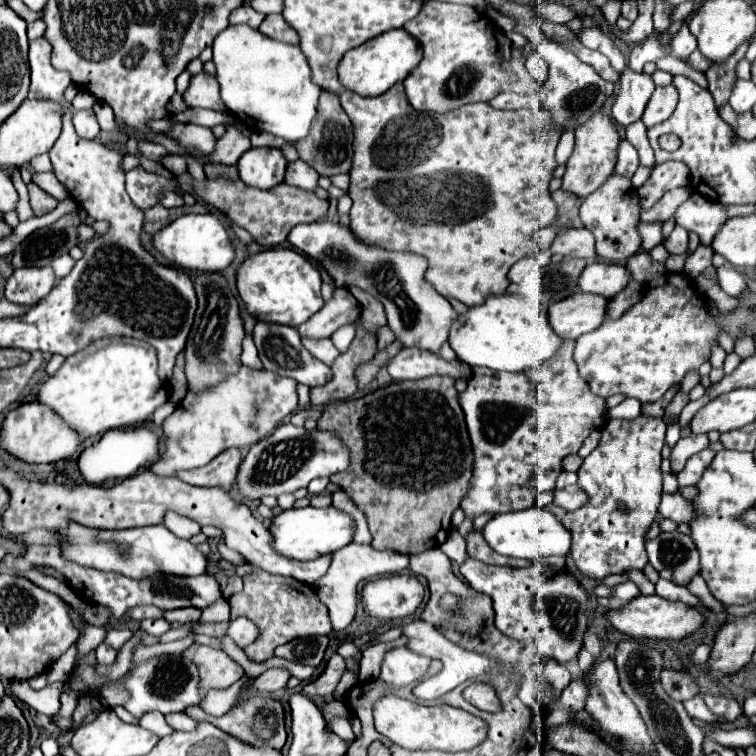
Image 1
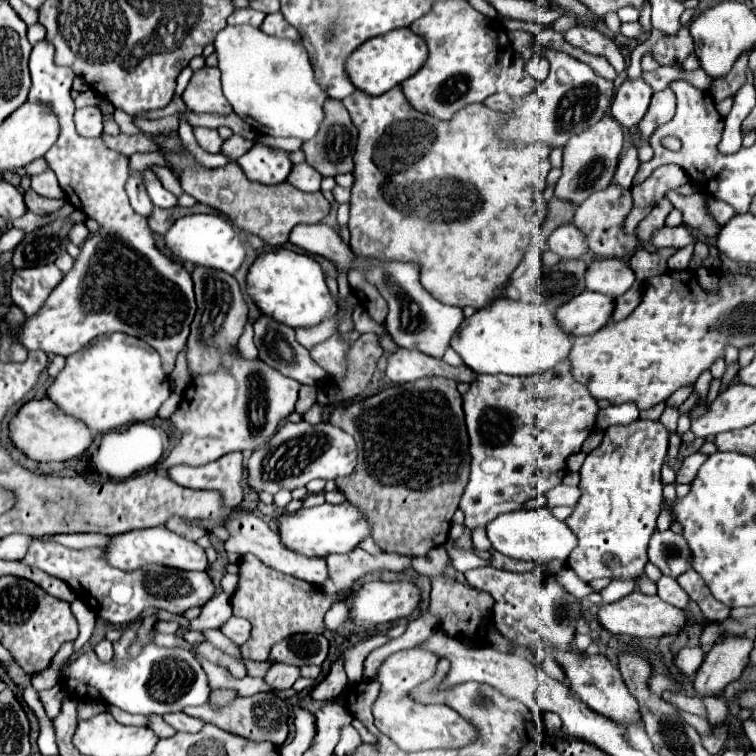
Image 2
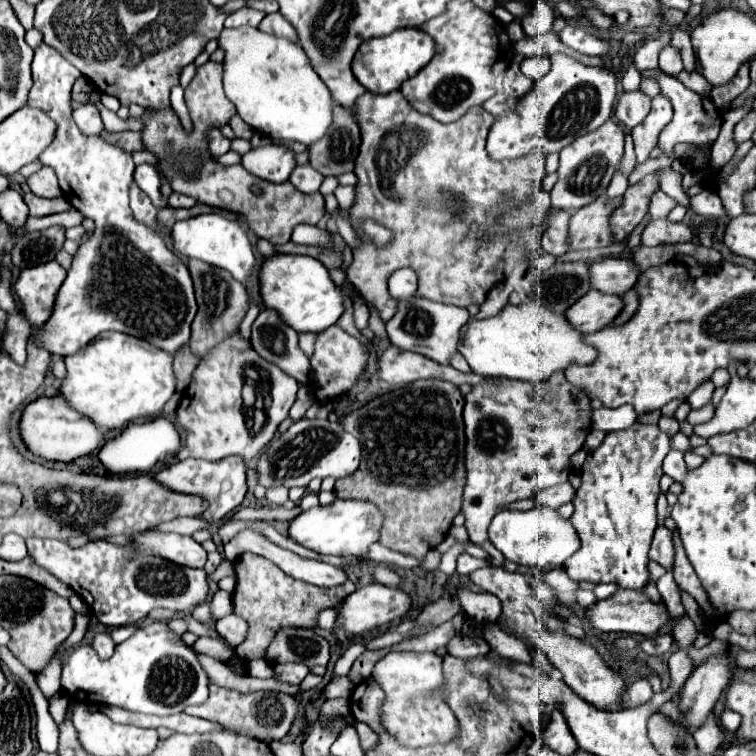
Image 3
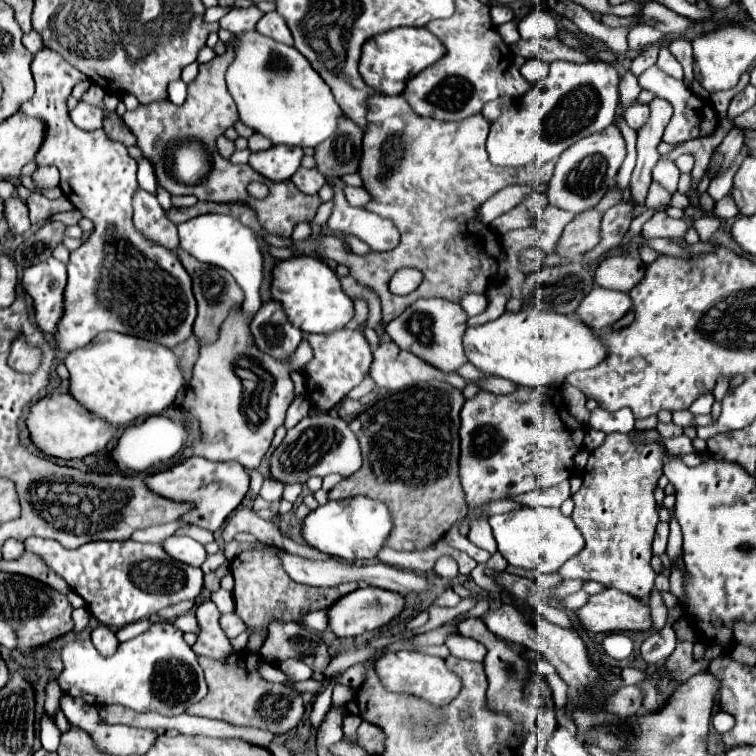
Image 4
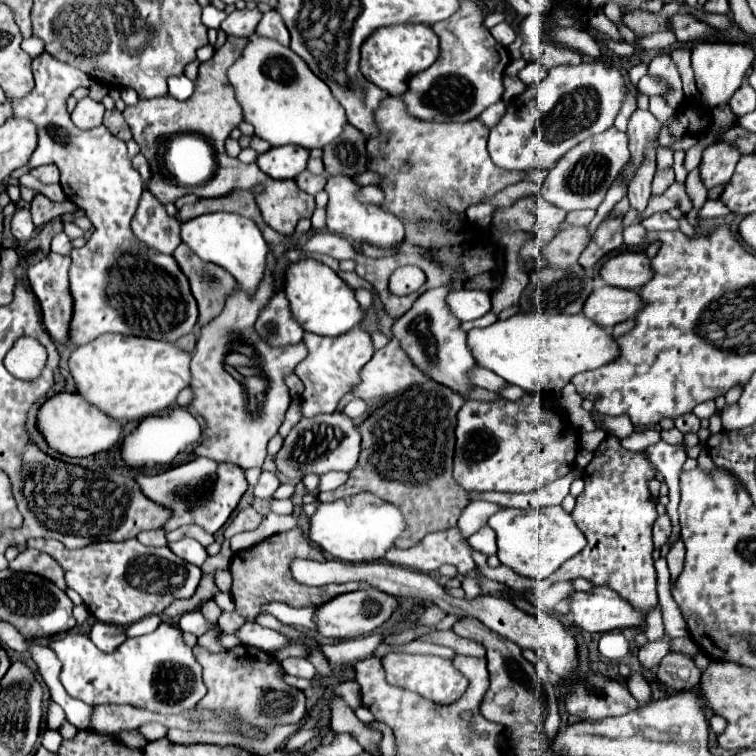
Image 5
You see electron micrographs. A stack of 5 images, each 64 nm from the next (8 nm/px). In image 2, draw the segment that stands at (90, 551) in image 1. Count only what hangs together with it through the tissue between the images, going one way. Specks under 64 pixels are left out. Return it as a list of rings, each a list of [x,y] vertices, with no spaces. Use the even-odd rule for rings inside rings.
[[[156,526],[156,528],[146,528],[138,532],[126,532],[122,536],[114,536],[112,542],[108,544],[108,562],[114,564],[116,568],[124,570],[136,570],[144,564],[164,564],[180,570],[206,570],[206,552],[200,548],[196,542],[168,530],[166,526]]]

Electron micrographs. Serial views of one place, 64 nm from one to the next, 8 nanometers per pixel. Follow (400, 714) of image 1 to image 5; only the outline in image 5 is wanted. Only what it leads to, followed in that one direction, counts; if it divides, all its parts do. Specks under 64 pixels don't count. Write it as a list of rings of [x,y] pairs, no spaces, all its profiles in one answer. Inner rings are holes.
[[[392,652],[392,654],[386,654],[382,658],[382,666],[384,666],[384,672],[386,672],[388,684],[412,690],[412,692],[416,692],[416,694],[420,694],[424,698],[434,700],[436,704],[452,704],[452,702],[456,702],[464,694],[464,690],[468,686],[466,676],[462,672],[456,672],[456,666],[452,664],[452,660],[440,658],[440,656]]]

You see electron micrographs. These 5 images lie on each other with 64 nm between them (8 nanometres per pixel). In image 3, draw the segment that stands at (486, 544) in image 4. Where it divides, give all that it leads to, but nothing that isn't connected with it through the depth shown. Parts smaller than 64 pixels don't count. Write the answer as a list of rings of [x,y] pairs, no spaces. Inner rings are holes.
[[[562,372],[540,384],[500,378],[500,384],[482,382],[466,396],[466,486],[462,510],[470,542],[488,542],[492,512],[500,506],[532,498],[540,488],[568,480],[570,456],[576,454],[590,430],[590,400],[568,384]]]

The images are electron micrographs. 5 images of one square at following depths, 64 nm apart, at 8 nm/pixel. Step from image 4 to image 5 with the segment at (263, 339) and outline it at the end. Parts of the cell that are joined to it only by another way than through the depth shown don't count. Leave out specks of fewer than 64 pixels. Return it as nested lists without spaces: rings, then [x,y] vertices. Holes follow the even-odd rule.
[[[284,288],[272,296],[268,308],[260,314],[260,320],[256,322],[256,332],[270,344],[270,346],[288,346],[302,342],[302,326],[292,316],[290,302],[286,298]]]

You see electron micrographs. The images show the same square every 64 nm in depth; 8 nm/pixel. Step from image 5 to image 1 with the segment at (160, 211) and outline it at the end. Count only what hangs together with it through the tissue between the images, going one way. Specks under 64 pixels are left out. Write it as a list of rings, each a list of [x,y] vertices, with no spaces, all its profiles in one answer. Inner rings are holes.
[[[134,168],[126,172],[126,192],[136,208],[146,210],[156,206],[160,190],[174,190],[174,184],[162,176],[148,174],[144,168]]]

